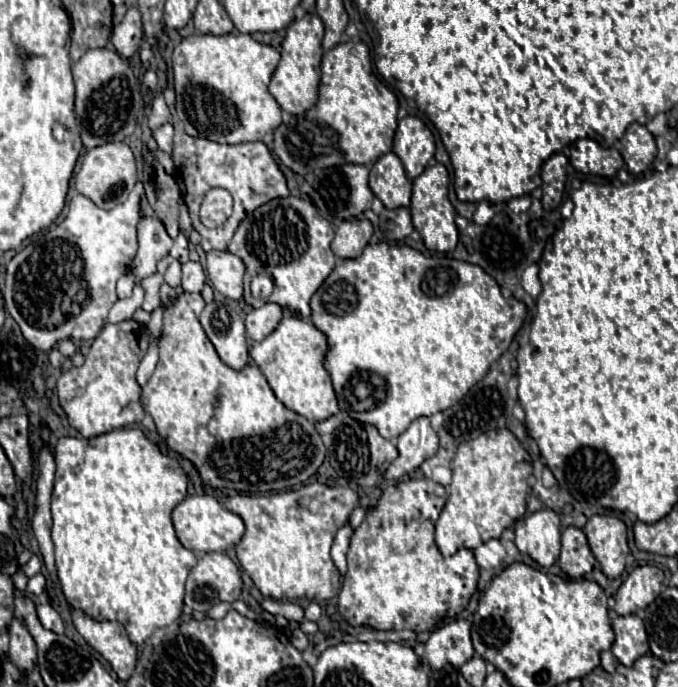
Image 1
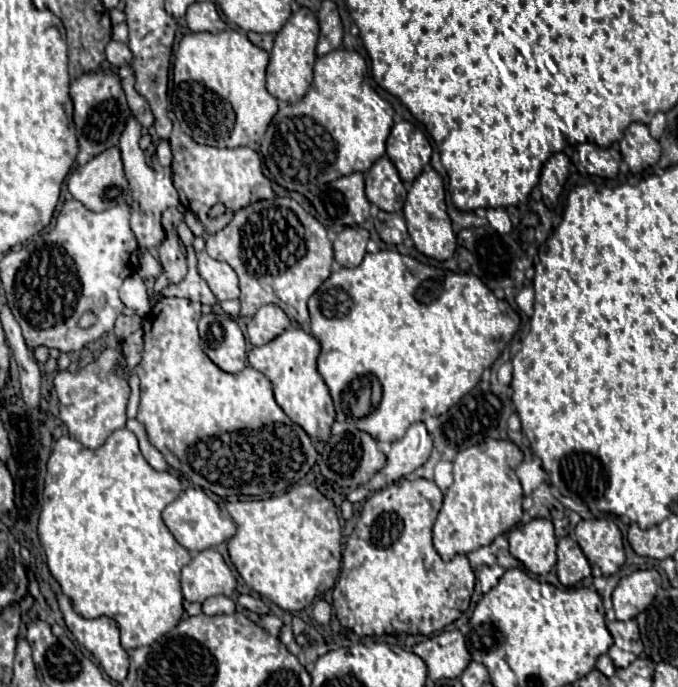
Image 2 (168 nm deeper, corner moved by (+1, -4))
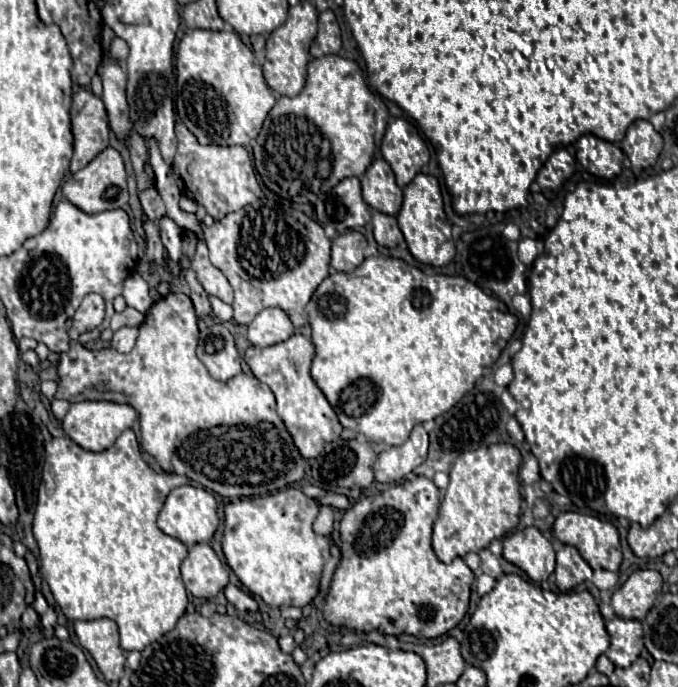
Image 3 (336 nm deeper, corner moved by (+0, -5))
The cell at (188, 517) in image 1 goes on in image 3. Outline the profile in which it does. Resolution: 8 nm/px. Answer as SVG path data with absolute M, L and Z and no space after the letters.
M193 485L175 487L167 495L167 501L157 517L157 527L169 537L183 541L187 547L193 547L195 543L211 541L213 533L217 531L217 525L219 525L219 517L217 517L217 503L215 503L213 493L209 493L203 487L193 487Z

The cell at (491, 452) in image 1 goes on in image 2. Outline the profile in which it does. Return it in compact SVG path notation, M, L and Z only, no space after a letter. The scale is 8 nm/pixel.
M492 438L458 452L454 482L444 494L444 506L434 524L434 548L442 560L492 544L496 536L506 534L522 520L522 484L516 476L522 458L514 442Z

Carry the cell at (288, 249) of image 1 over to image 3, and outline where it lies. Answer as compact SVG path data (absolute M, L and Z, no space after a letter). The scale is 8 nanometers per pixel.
M263 197L215 221L211 227L201 223L201 231L211 263L229 279L235 291L233 319L239 325L249 325L267 307L281 307L297 329L307 325L305 305L329 275L331 257L331 241L317 221L293 209L287 201Z

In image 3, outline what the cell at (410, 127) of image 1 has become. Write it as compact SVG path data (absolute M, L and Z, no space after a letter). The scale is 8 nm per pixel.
M393 119L387 125L381 155L391 165L397 185L403 189L429 161L429 149L415 125L405 119Z

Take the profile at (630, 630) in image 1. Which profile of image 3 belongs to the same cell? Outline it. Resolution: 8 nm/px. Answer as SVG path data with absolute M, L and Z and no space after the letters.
M611 619L607 623L607 633L611 637L611 647L607 649L607 657L617 667L629 667L643 649L643 629L639 621L627 619Z

